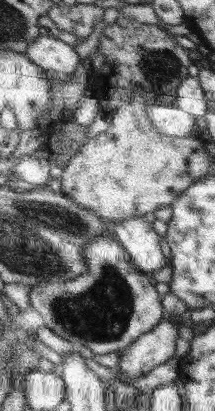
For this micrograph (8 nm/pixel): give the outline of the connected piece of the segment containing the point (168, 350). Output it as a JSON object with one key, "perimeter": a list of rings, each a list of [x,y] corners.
{"perimeter":[[[166,315],[155,328],[121,351],[118,372],[123,373],[131,382],[167,362],[175,354],[178,328],[177,322]]]}

